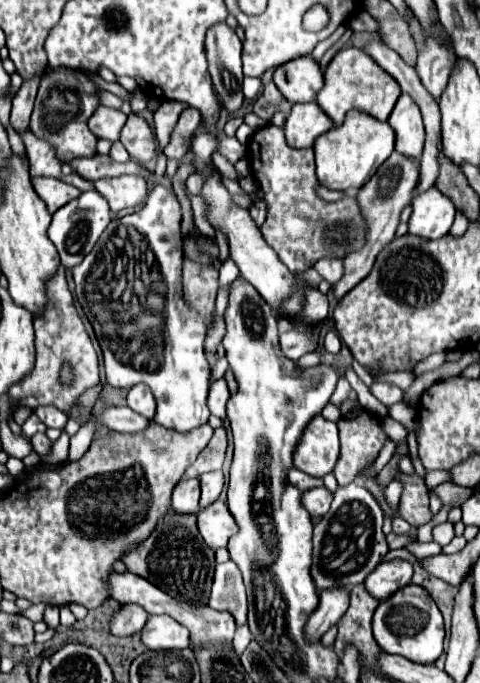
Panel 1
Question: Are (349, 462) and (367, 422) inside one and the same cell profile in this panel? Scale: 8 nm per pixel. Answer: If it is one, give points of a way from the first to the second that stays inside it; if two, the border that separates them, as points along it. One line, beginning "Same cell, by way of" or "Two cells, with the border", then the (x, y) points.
Same cell, by way of (355, 441)

